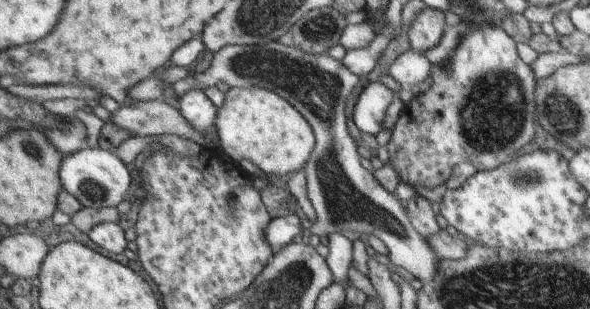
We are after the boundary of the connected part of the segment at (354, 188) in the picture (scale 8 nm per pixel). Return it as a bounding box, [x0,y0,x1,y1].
[171,41,441,282]

